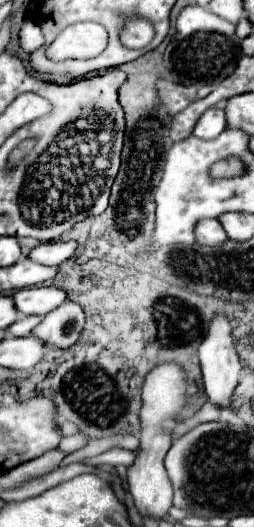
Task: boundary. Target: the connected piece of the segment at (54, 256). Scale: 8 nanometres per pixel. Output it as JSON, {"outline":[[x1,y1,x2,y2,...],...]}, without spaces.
{"outline":[[50,241,50,243,42,243,36,249,32,249,30,259,36,263,42,263,42,265,60,265,60,263,72,259,76,249,78,249,76,241,68,241,68,243]]}

